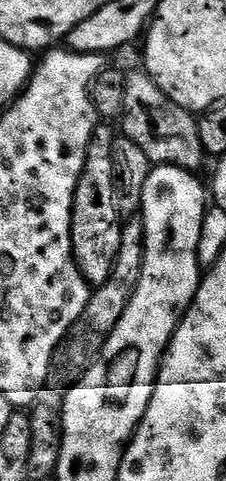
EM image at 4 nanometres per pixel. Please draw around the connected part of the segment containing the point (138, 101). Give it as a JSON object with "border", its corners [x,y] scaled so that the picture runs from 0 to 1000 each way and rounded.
{"border":[[[633,146],[571,148],[558,156],[544,249],[544,281],[628,304],[628,312],[646,312],[646,328],[664,328],[677,343],[761,341],[774,349],[819,349],[841,360],[881,360],[881,349],[912,335],[912,318],[876,279],[872,243],[774,216]]]}

